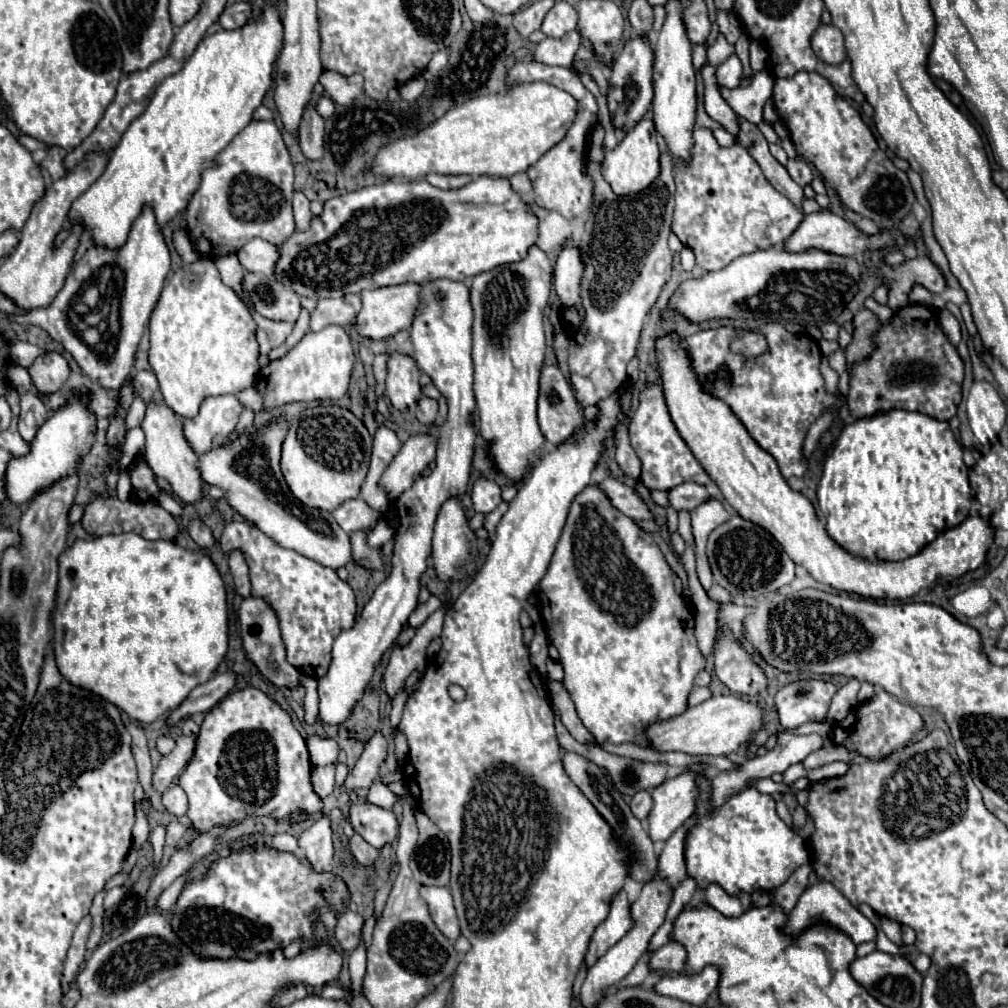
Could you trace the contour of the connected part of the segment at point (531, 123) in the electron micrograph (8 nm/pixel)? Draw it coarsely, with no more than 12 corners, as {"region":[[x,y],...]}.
{"region":[[541,81],[455,105],[369,171],[511,177],[571,127]]}

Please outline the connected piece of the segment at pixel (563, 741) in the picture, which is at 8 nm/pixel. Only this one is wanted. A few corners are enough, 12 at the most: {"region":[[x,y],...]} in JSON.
{"region":[[555,717],[559,745],[607,769],[613,787],[633,797],[665,781],[667,765],[577,743]]}

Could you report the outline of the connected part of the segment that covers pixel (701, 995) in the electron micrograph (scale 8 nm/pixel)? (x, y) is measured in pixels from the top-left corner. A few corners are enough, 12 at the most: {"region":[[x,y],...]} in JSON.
{"region":[[707,965],[697,975],[663,977],[655,991],[703,1005],[717,989],[719,967]]}

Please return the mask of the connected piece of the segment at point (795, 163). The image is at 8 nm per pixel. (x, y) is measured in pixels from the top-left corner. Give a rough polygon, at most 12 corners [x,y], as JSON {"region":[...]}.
{"region":[[803,159],[787,163],[791,179],[801,187],[813,181],[813,169]]}

